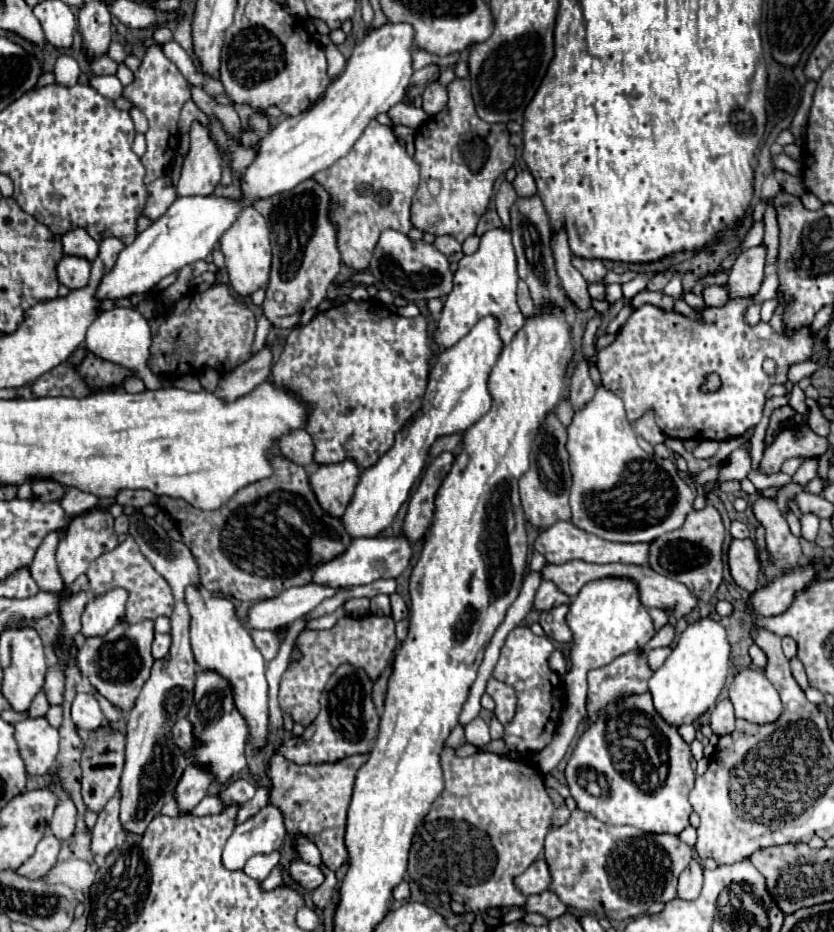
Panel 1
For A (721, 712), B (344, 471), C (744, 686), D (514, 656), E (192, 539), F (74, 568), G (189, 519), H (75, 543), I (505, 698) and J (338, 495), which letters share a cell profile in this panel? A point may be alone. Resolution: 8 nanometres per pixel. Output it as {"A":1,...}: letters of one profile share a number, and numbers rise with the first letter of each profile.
{"A":1,"B":2,"C":3,"D":4,"E":5,"F":6,"G":5,"H":6,"I":7,"J":2}

